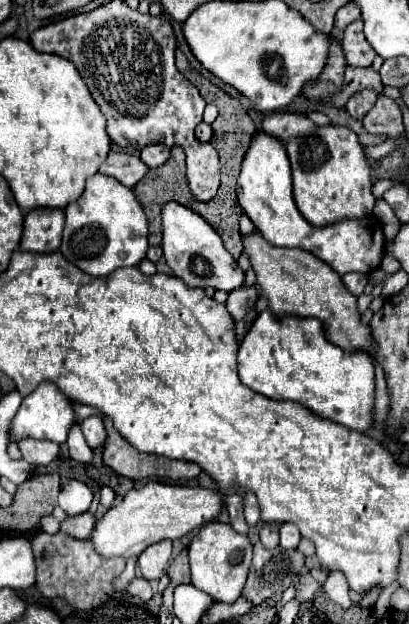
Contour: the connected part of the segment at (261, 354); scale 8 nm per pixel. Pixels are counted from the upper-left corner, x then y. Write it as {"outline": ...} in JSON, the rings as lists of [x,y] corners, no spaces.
{"outline":[[[260,312],[238,350],[240,380],[272,400],[292,400],[320,418],[366,432],[374,422],[374,362],[366,352],[346,354],[328,342],[322,322]]]}

